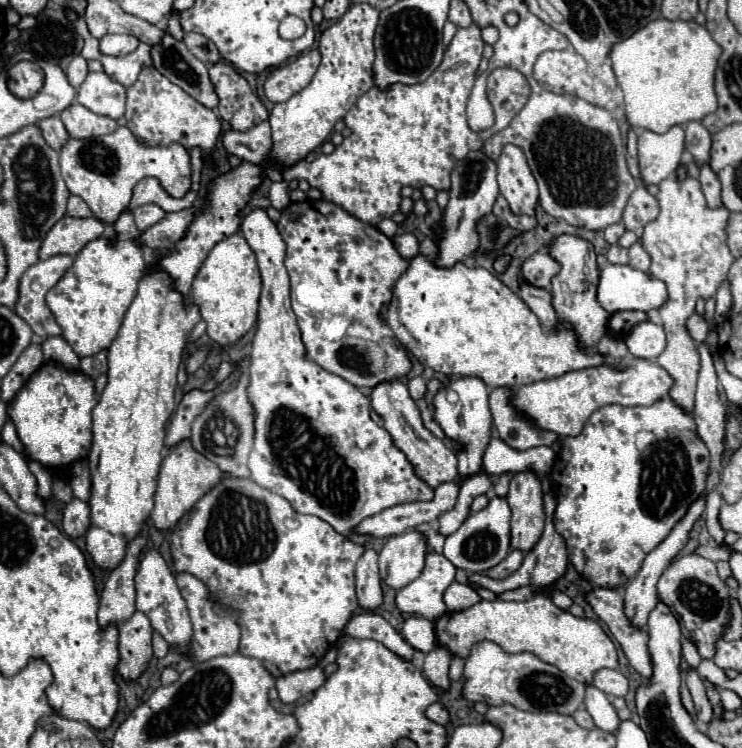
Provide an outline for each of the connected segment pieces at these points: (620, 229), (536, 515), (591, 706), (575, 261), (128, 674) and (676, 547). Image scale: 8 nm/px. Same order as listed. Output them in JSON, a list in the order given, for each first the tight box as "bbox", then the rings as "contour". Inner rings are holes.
[{"bbox":[604,224,624,244],"contour":[[[612,224],[612,226],[608,226],[608,228],[604,230],[604,240],[606,240],[608,244],[616,244],[622,234],[624,234],[624,224]]]},{"bbox":[508,470,544,552],"contour":[[[534,470],[516,472],[510,480],[508,506],[512,510],[512,542],[514,550],[528,552],[540,538],[544,528],[542,484]]]},{"bbox":[586,684,620,732],"contour":[[[592,684],[586,686],[586,710],[590,712],[590,716],[594,718],[594,722],[600,730],[616,732],[616,728],[620,724],[620,720],[616,716],[616,710],[610,704],[608,696]]]},{"bbox":[552,236,608,350],"contour":[[[558,236],[554,238],[552,258],[556,258],[562,264],[560,274],[552,280],[552,304],[558,314],[560,322],[572,324],[578,344],[582,350],[594,348],[598,340],[606,334],[608,324],[608,312],[596,302],[596,286],[598,286],[598,266],[596,266],[596,254],[590,242],[574,236]]]},{"bbox":[116,612,152,680],"contour":[[[134,612],[130,620],[120,628],[120,662],[116,672],[126,680],[134,680],[142,674],[152,658],[152,626],[142,612]]]},{"bbox":[624,500,704,626],"contour":[[[696,500],[692,506],[690,506],[690,510],[688,510],[688,514],[676,524],[676,528],[644,558],[644,562],[642,562],[642,568],[640,568],[640,572],[626,584],[626,592],[624,592],[624,608],[626,608],[626,616],[630,618],[630,622],[634,624],[634,626],[646,626],[646,620],[648,620],[648,614],[652,612],[652,608],[656,606],[656,602],[658,602],[658,594],[656,594],[656,582],[658,582],[658,578],[660,578],[660,574],[662,574],[662,570],[670,564],[670,560],[680,552],[680,548],[686,544],[686,540],[688,540],[688,534],[690,534],[690,530],[692,530],[692,524],[702,516],[702,512],[704,512],[704,500]]]}]

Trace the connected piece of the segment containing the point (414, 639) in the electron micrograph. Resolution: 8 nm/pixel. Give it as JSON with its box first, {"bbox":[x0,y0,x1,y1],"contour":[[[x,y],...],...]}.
{"bbox":[402,616,436,652],"contour":[[[410,616],[404,622],[402,628],[402,636],[406,638],[406,642],[420,650],[420,652],[430,652],[436,648],[436,632],[434,632],[434,624],[422,616]]]}

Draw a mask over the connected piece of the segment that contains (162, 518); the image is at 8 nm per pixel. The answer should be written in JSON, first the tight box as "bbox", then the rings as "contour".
{"bbox":[150,440,228,532],"contour":[[[182,440],[180,444],[176,444],[174,448],[168,448],[162,466],[160,466],[160,474],[158,474],[158,486],[156,486],[156,494],[154,494],[154,510],[150,514],[150,520],[154,522],[154,526],[160,532],[172,532],[174,524],[178,524],[178,520],[210,490],[214,488],[214,484],[218,484],[218,480],[224,480],[228,474],[222,472],[214,462],[206,460],[202,454],[198,454],[190,440]]]}

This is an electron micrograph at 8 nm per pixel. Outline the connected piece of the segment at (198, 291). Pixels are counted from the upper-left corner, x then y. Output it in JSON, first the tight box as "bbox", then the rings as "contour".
{"bbox":[192,234,262,344],"contour":[[[232,234],[218,242],[206,256],[192,284],[192,302],[200,306],[202,318],[208,324],[208,336],[218,344],[234,344],[240,340],[256,324],[260,290],[262,280],[256,256],[246,238]]]}

